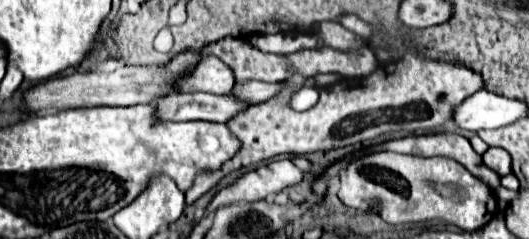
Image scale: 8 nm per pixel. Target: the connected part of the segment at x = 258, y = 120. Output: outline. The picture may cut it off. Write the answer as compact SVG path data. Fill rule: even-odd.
M407 52L401 60L379 66L379 70L375 70L367 78L343 78L333 86L321 88L321 98L309 112L295 112L289 106L291 96L303 86L305 76L293 72L283 82L285 88L279 94L271 96L267 102L247 106L243 112L227 120L227 128L239 138L241 148L219 170L201 172L195 176L193 186L185 192L187 204L193 204L229 172L241 170L249 164L257 164L279 154L309 154L317 150L331 150L373 140L379 134L387 134L391 130L415 134L423 128L429 130L433 126L445 124L447 120L451 120L453 108L457 104L483 88L481 76L473 70L457 64L423 60L415 52Z

